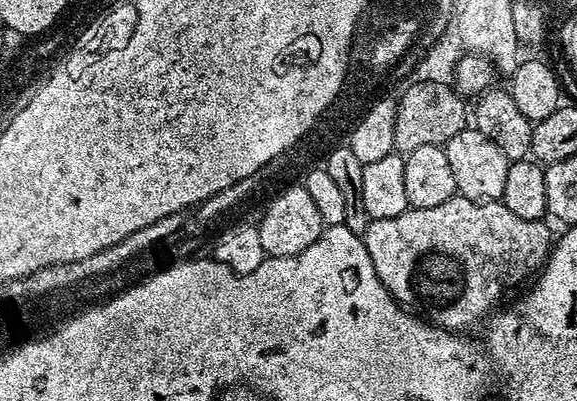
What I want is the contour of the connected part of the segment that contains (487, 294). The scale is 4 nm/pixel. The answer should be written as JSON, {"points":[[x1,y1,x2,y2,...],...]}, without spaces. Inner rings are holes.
{"points":[[458,195,447,199,447,203,439,203,439,207,407,208,403,211,403,215,395,215,395,219,370,221,363,240,367,247,367,255,371,257,375,275,381,281,382,287,397,300,398,305,412,311,414,314,420,315,424,320,436,325,438,329,465,331,461,329,471,328,481,316,484,318,498,308,499,302,497,300,504,295,505,289,519,284,520,281,527,280,526,282,528,282,544,266,550,248,555,241,554,234,549,234,549,229,545,224,544,220,531,221,529,219,519,219,519,215,514,215,511,211,507,211,507,207,501,204,500,201,472,201]]}

